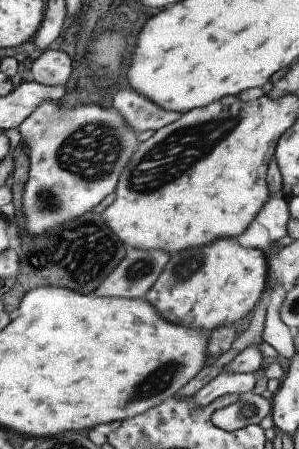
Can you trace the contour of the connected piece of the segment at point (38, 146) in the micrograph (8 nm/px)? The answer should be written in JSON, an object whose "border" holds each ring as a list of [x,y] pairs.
{"border":[[[42,101],[17,127],[27,147],[28,173],[22,190],[24,231],[40,237],[52,227],[70,221],[114,191],[116,179],[136,149],[136,135],[112,108],[79,101],[74,107]]]}

